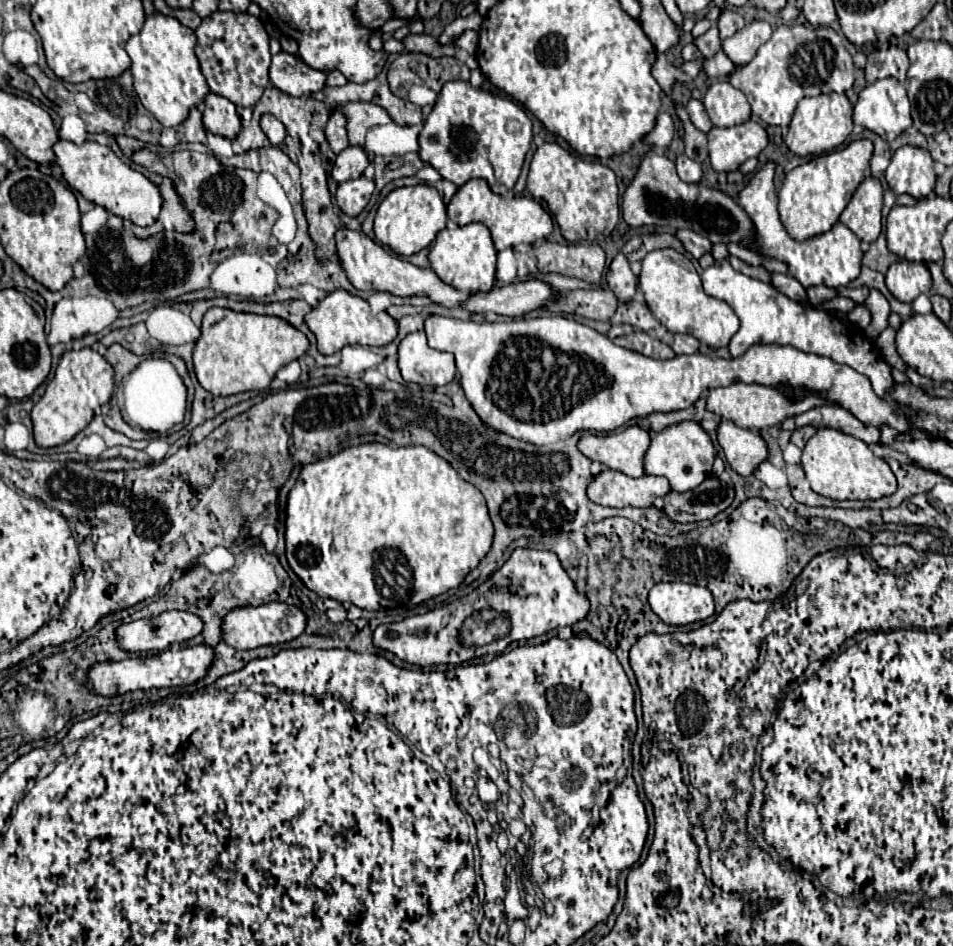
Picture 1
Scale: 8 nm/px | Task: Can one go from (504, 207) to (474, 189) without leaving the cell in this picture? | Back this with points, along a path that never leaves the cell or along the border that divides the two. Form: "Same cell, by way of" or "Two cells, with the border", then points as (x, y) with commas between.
Same cell, by way of (488, 216)

